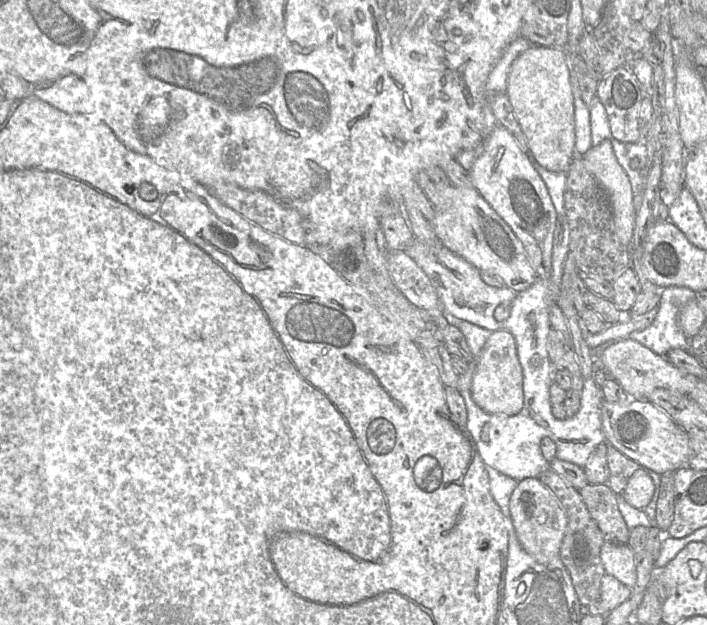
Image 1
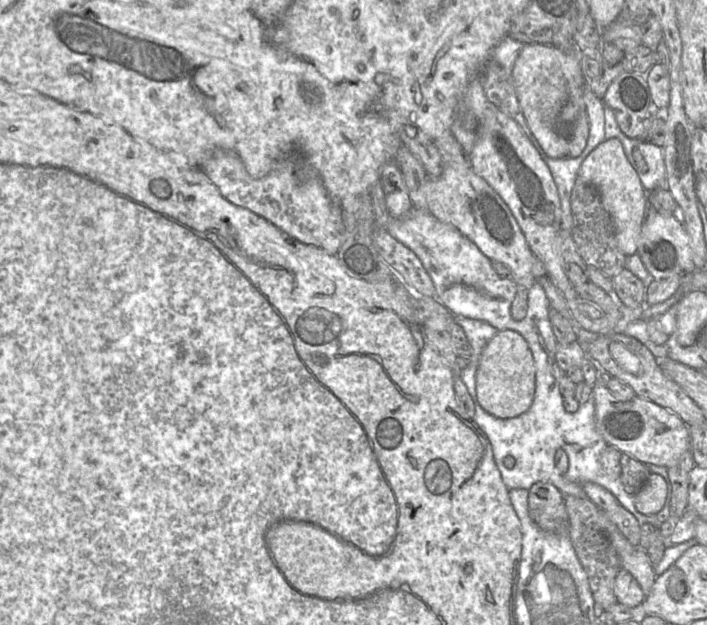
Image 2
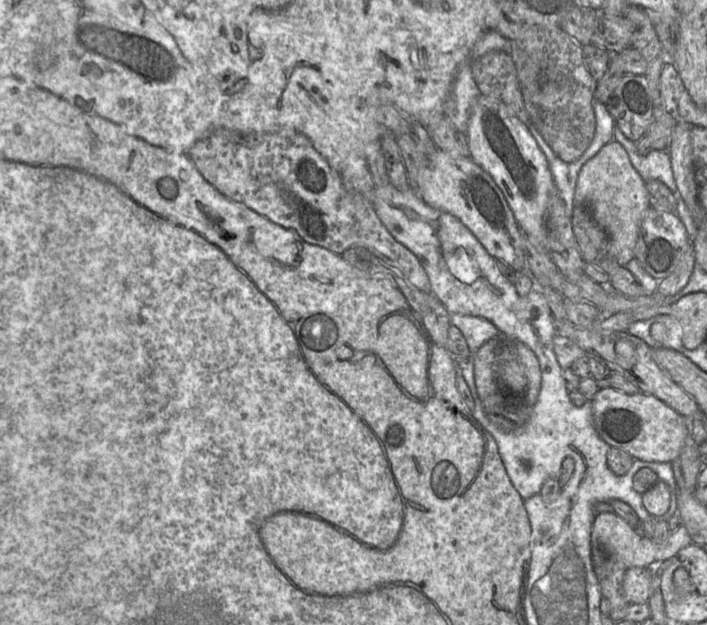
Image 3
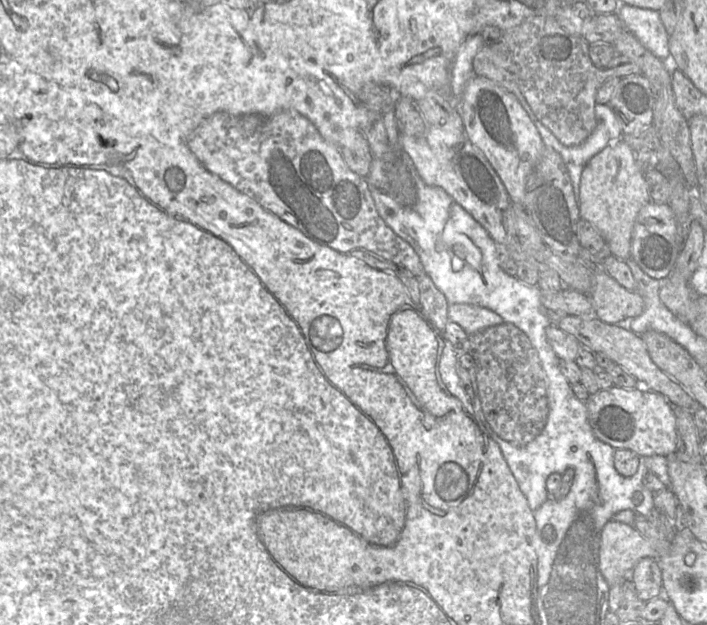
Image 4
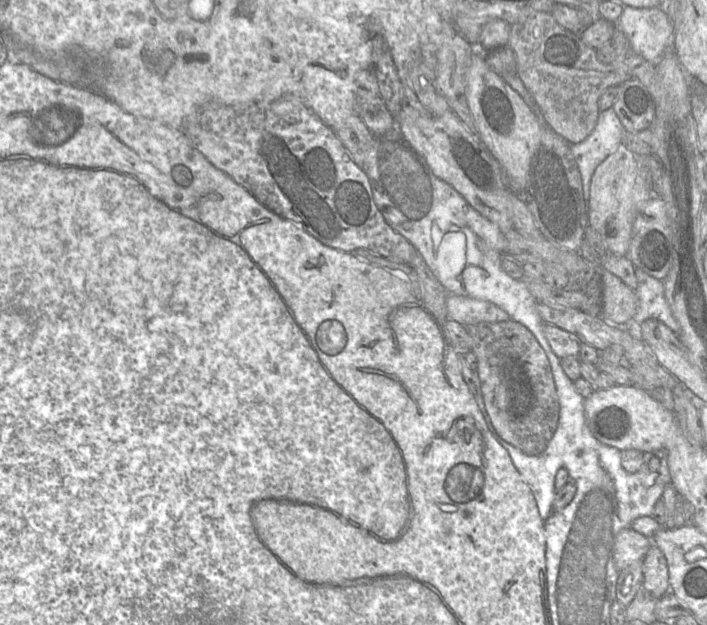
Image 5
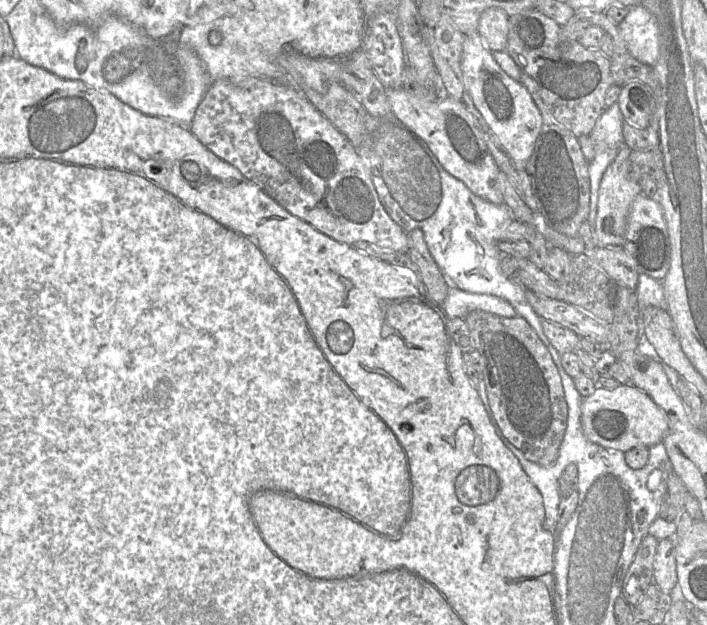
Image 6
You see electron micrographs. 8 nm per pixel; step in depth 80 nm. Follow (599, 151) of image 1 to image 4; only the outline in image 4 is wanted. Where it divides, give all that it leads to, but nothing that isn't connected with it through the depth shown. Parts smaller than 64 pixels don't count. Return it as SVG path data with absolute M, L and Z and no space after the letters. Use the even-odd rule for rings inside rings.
M622 138L596 154L582 172L578 200L580 216L600 232L612 255L618 259L631 259L634 224L639 212L648 202L650 197L647 182L635 152Z

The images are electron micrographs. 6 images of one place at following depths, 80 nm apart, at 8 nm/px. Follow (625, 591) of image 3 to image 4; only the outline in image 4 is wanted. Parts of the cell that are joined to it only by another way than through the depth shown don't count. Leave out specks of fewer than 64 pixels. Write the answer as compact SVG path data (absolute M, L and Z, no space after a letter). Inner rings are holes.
M646 557L632 570L631 578L638 597L643 601L650 601L663 592L662 571L658 559Z

